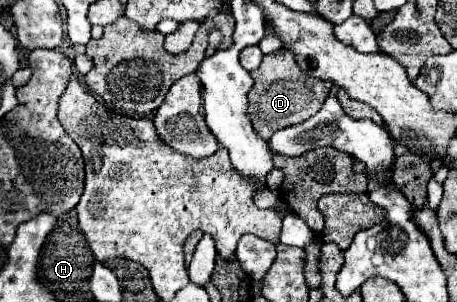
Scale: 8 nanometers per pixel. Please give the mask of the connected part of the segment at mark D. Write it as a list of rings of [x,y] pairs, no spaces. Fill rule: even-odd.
[[[286,48],[264,56],[262,64],[252,72],[252,78],[254,78],[254,88],[250,90],[248,96],[250,98],[248,112],[254,128],[266,140],[270,140],[270,136],[276,130],[304,122],[310,116],[314,116],[322,108],[326,94],[330,94],[332,90],[332,82],[322,82],[318,78],[302,74],[298,62],[294,62],[294,54],[290,54],[290,50]]]

